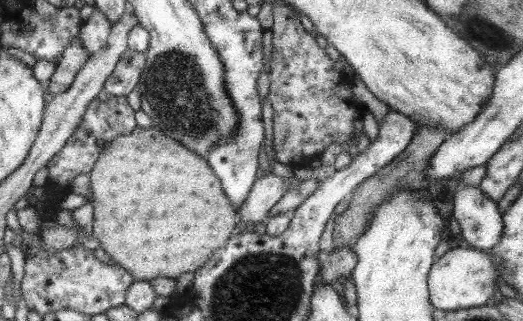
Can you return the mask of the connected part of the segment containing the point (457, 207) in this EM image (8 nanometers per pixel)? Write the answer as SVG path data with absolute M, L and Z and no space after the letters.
M455 187L451 203L451 215L471 247L490 250L499 243L504 222L496 202L475 187Z

